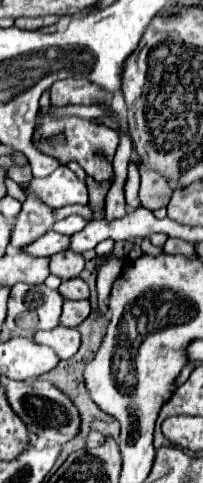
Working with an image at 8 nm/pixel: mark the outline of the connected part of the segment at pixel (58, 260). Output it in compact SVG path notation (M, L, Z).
M64 251L64 253L54 253L50 257L50 273L64 279L72 279L78 277L80 271L84 269L84 259L80 253L74 251Z

